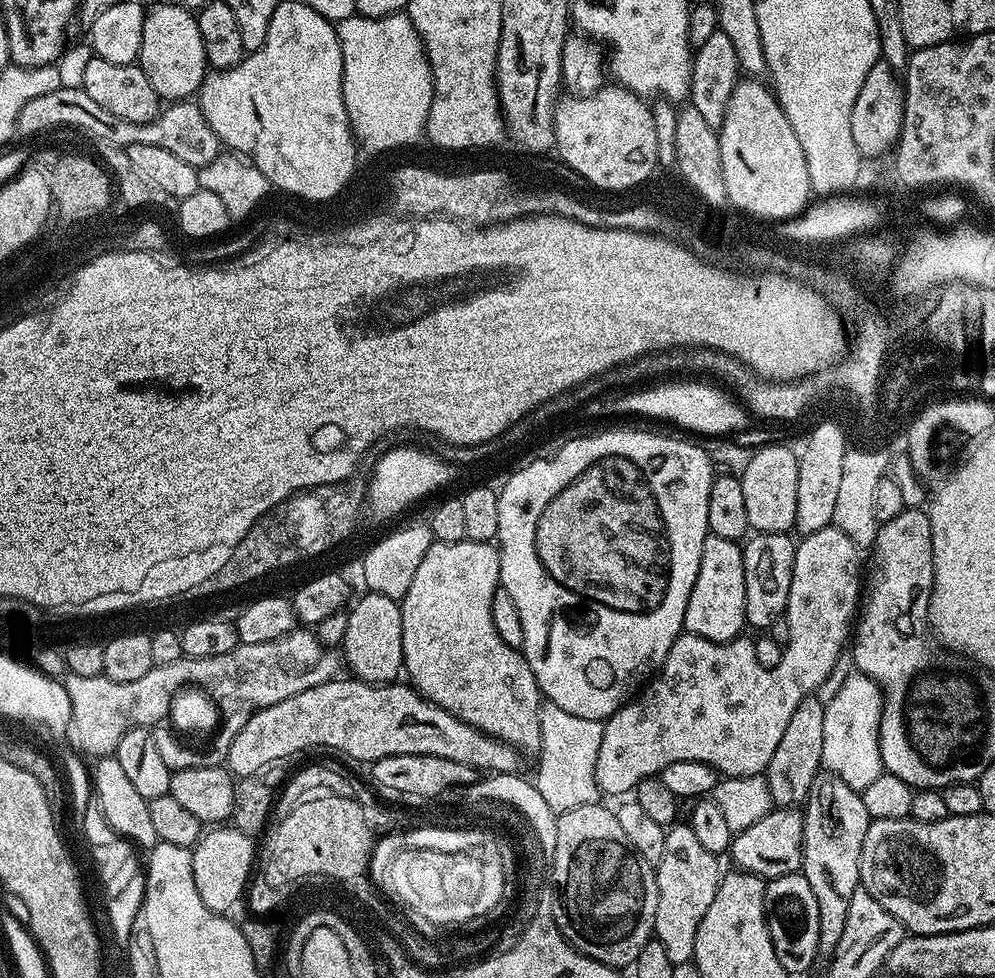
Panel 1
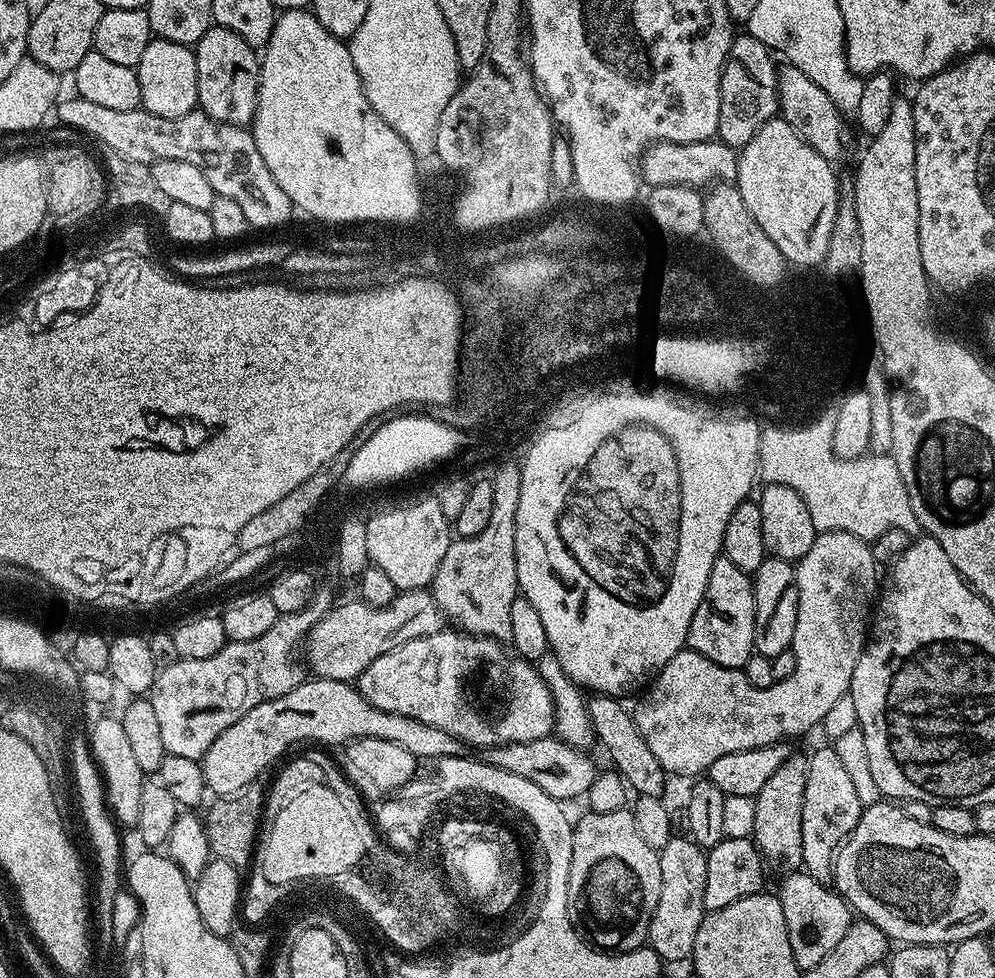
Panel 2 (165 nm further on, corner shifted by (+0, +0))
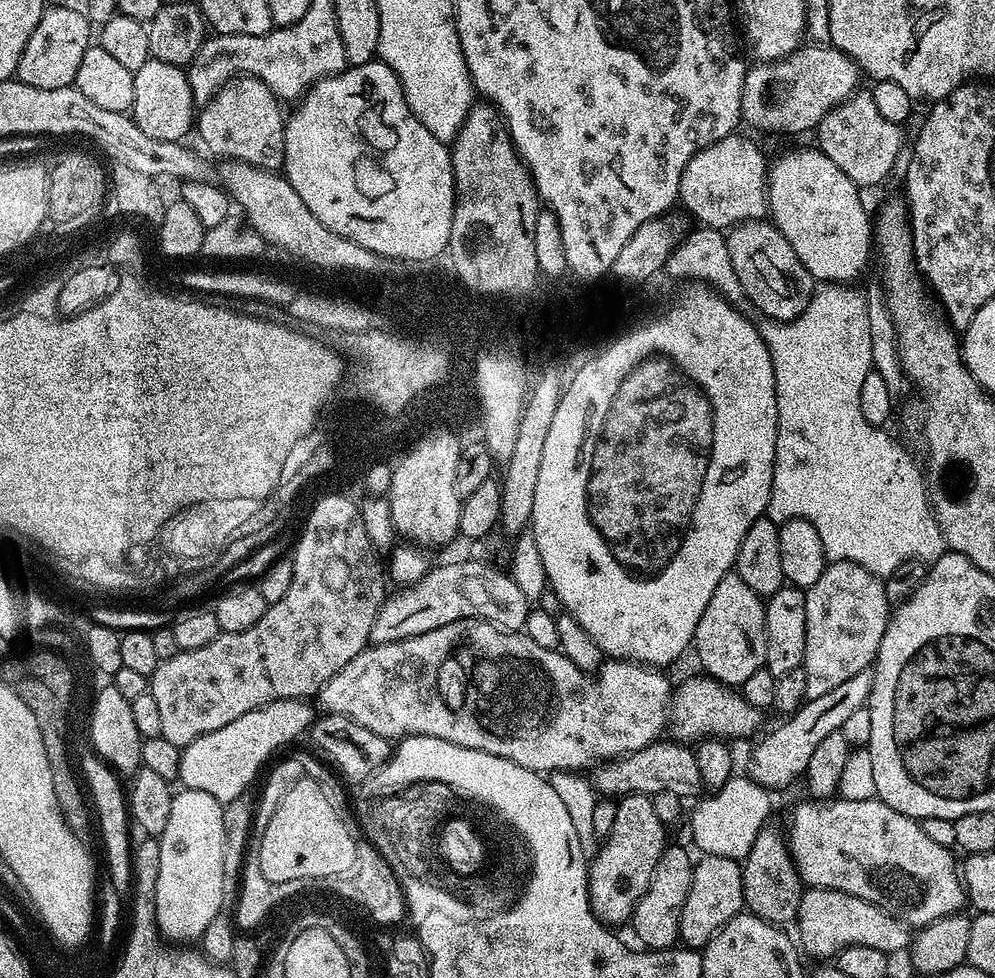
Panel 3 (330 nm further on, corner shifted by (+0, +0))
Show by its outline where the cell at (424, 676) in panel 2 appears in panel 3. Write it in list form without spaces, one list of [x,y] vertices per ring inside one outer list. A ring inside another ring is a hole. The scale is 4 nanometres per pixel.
[[[455,620],[446,626],[438,626],[438,630],[430,630],[426,634],[363,648],[357,656],[350,658],[350,662],[346,662],[346,666],[342,666],[342,670],[338,670],[338,674],[334,674],[334,678],[330,678],[330,682],[326,682],[326,686],[320,688],[318,701],[320,700],[325,713],[350,718],[358,722],[358,726],[366,726],[366,730],[374,730],[374,734],[385,736],[390,742],[406,736],[433,736],[442,738],[446,742],[454,742],[463,748],[482,750],[486,754],[501,756],[531,772],[551,774],[557,771],[584,770],[582,768],[588,770],[595,765],[603,764],[606,760],[629,756],[634,750],[642,750],[661,739],[663,732],[660,731],[665,731],[668,723],[668,702],[672,699],[674,684],[660,672],[663,671],[647,664],[608,658],[594,674],[589,675],[578,666],[574,666],[570,658],[564,656],[561,651],[545,650],[535,642],[530,642],[530,638],[524,635],[523,631],[505,632],[504,629],[488,624],[485,620]]]

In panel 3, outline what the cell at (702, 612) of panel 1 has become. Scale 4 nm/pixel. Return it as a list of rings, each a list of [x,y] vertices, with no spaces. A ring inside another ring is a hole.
[[[735,571],[727,572],[714,586],[714,595],[706,602],[706,610],[702,610],[702,618],[698,618],[698,626],[694,637],[694,652],[707,675],[718,682],[729,686],[743,686],[746,678],[754,674],[754,670],[765,667],[766,658],[766,626],[764,625],[765,601]]]

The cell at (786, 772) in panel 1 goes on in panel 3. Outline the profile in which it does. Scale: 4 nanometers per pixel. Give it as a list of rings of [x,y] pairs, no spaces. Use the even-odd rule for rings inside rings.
[[[764,827],[758,838],[754,838],[754,846],[750,846],[750,854],[742,862],[744,907],[766,922],[788,926],[795,921],[800,909],[802,881],[796,873],[796,863],[792,860],[785,833],[772,827]]]

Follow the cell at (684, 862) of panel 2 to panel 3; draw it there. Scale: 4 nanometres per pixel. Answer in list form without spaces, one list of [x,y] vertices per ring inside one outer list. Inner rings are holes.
[[[665,847],[662,858],[658,858],[658,866],[650,874],[650,886],[646,886],[646,894],[638,902],[630,921],[630,928],[636,931],[636,936],[641,940],[643,947],[648,950],[673,947],[680,938],[680,919],[682,918],[682,906],[686,906],[686,894],[690,894],[690,882],[692,881],[693,857],[688,857],[684,848]]]

